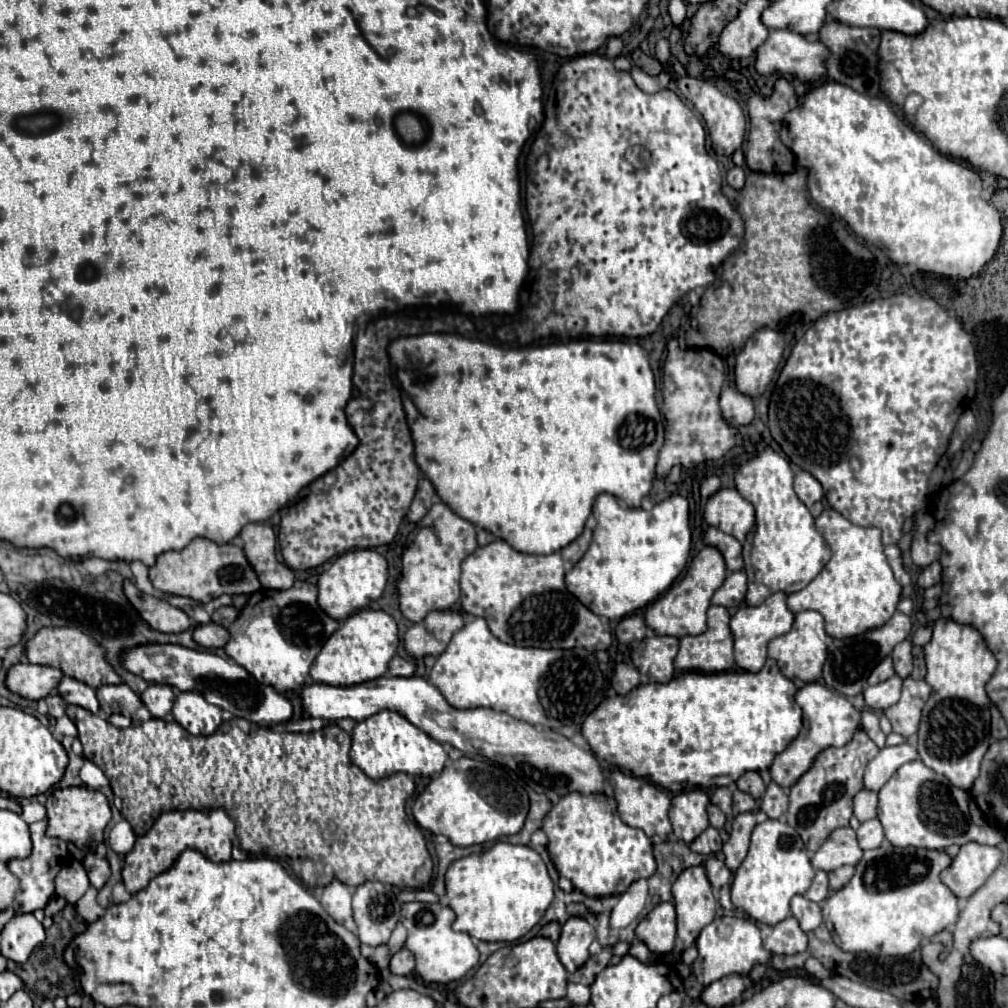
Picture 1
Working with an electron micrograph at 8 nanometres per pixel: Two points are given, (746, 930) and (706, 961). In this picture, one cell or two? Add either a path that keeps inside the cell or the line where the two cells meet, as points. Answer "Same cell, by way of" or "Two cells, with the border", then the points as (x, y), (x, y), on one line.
Same cell, by way of (734, 937)

